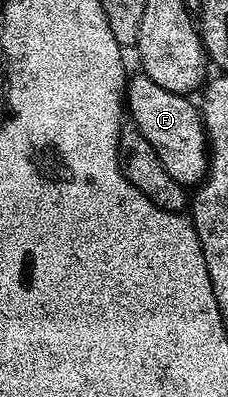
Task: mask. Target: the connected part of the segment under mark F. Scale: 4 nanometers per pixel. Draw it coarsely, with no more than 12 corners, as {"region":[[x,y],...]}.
{"region":[[139,71],[125,86],[134,128],[184,187],[207,176],[200,110]]}

